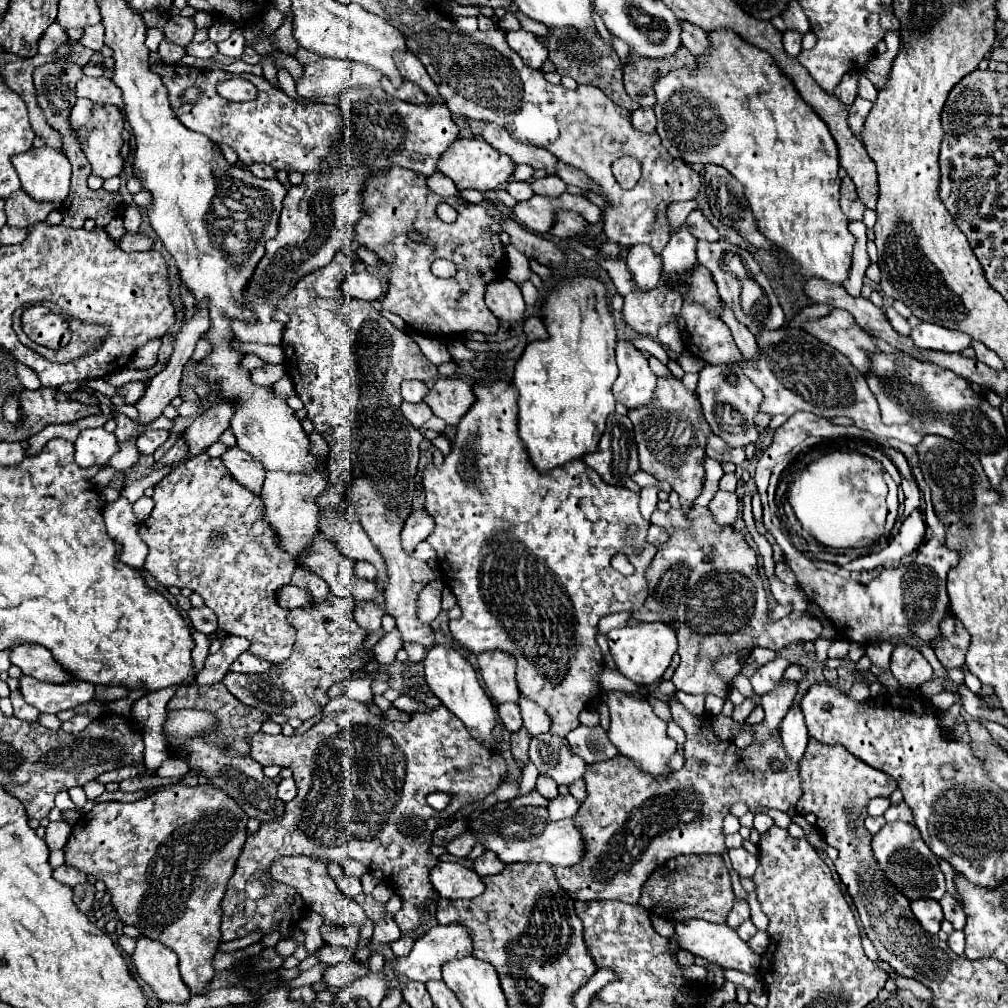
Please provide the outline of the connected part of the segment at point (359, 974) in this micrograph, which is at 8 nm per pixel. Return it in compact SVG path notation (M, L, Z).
M349 960L349 962L343 962L343 964L335 964L335 966L329 966L325 970L325 976L323 980L329 984L329 986L337 986L337 988L343 988L343 986L351 986L351 982L355 978L363 978L363 974L367 974L369 968L365 964L359 964L355 960Z

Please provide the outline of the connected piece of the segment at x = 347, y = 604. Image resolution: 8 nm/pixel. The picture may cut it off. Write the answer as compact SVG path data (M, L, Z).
M329 594L327 602L321 602L319 606L303 606L303 608L291 610L289 612L289 624L295 628L295 644L293 644L291 656L283 664L273 664L273 668L267 674L229 672L223 680L223 684L227 686L227 690L237 700L241 700L247 706L259 708L267 714L283 714L287 718L309 720L311 716L321 712L325 708L325 704L329 702L327 690L333 684L349 678L353 672L361 670L371 660L371 654L363 650L363 640L367 638L367 632L355 622L353 600L351 598L339 598L333 594Z

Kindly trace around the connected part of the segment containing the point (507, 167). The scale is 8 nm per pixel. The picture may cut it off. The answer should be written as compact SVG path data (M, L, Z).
M459 138L453 142L451 148L447 148L447 154L443 154L443 158L439 158L439 172L445 174L447 178L451 178L457 186L457 190L479 190L479 192L487 192L487 190L497 190L501 186L505 186L513 174L515 162L497 152L495 148L491 148L485 140L481 138Z

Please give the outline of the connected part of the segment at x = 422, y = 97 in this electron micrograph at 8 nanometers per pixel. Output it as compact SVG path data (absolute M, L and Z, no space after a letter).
M387 76L381 78L381 86L385 88L387 94L399 98L399 100L405 100L405 102L411 102L411 104L427 104L431 102L431 98L427 98L427 94L423 94L423 90L419 90L419 86L415 86L413 82L405 82L401 86L391 86L391 80Z

